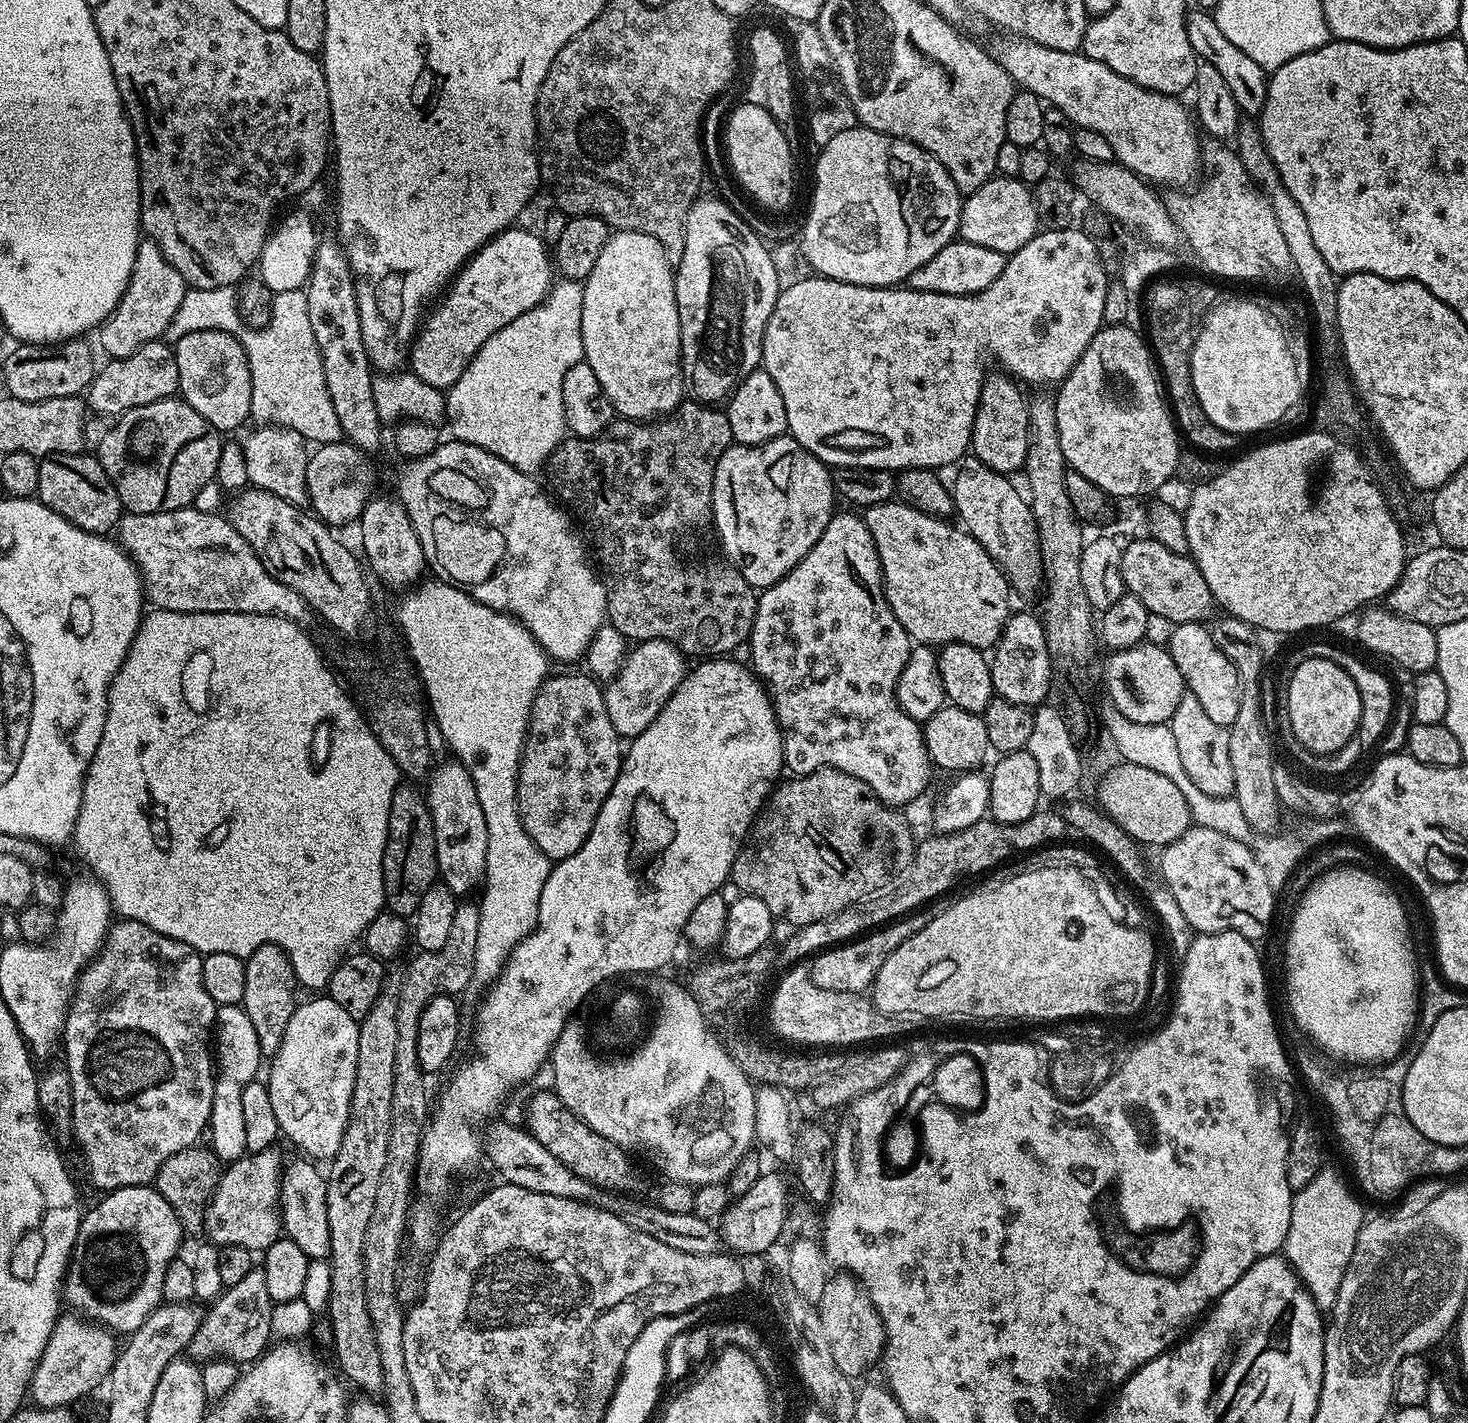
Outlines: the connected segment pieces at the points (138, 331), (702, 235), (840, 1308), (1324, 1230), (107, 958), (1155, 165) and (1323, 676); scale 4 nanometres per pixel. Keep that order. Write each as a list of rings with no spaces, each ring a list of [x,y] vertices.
[[[141,239],[138,254],[134,258],[130,282],[118,306],[98,329],[100,348],[105,352],[105,357],[121,360],[134,354],[134,350],[146,346],[150,341],[161,339],[182,305],[185,291],[182,274],[178,274],[178,270],[174,270],[174,266],[166,262],[162,250],[158,250],[153,240]]]
[[[697,199],[691,210],[689,210],[688,217],[684,219],[684,253],[679,264],[675,265],[674,275],[676,278],[678,322],[680,323],[680,362],[684,378],[690,385],[690,396],[693,401],[709,406],[716,406],[721,402],[727,401],[728,397],[732,395],[733,390],[748,375],[761,367],[764,355],[764,327],[768,324],[770,314],[776,305],[776,299],[780,297],[782,283],[780,284],[780,276],[776,273],[776,264],[772,261],[771,254],[768,253],[769,245],[765,241],[758,239],[754,234],[754,230],[750,230],[750,226],[746,226],[746,222],[742,222],[742,218],[738,218],[738,214],[734,214],[734,210],[730,210],[730,206],[723,199],[704,199]]]
[[[840,1270],[829,1275],[816,1307],[830,1341],[836,1366],[843,1374],[856,1378],[883,1357],[886,1342],[884,1324],[863,1285],[852,1273]]]
[[[1324,1166],[1308,1186],[1292,1197],[1290,1230],[1282,1255],[1321,1310],[1331,1310],[1338,1298],[1342,1274],[1346,1274],[1350,1254],[1354,1254],[1354,1242],[1358,1242],[1360,1227],[1366,1219],[1366,1213],[1356,1201],[1357,1193],[1353,1192],[1334,1169]]]
[[[123,918],[117,919],[109,928],[107,936],[104,938],[104,944],[100,947],[100,953],[85,966],[83,972],[80,973],[79,980],[76,981],[76,994],[72,997],[72,1007],[69,1009],[68,1018],[64,1023],[64,1035],[62,1037],[62,1049],[64,1048],[64,1056],[68,1059],[66,1063],[66,1071],[70,1078],[70,1086],[72,1087],[72,1126],[71,1135],[76,1135],[76,1144],[80,1147],[80,1152],[84,1155],[84,1164],[88,1167],[88,1176],[92,1179],[92,1184],[96,1188],[101,1188],[101,1193],[107,1194],[115,1190],[115,1188],[129,1188],[130,1186],[151,1185],[155,1181],[158,1170],[162,1166],[162,1162],[166,1162],[166,1158],[170,1158],[170,1154],[178,1154],[178,1150],[186,1150],[193,1147],[197,1143],[196,1140],[201,1135],[205,1135],[208,1127],[208,1119],[210,1118],[210,1106],[214,1102],[214,1052],[210,1047],[210,1041],[214,1036],[214,1025],[216,1022],[216,1010],[218,1005],[210,998],[210,994],[206,994],[206,986],[202,986],[202,962],[204,956],[199,952],[195,952],[190,946],[186,946],[186,942],[178,942],[174,938],[166,938],[166,934],[158,934],[158,930],[150,930],[150,926],[146,926],[142,922],[134,922]]]
[[[1017,35],[1008,39],[1012,40],[998,41],[994,49],[1002,70],[1023,91],[1034,94],[1045,105],[1062,110],[1076,128],[1102,134],[1110,142],[1113,157],[1134,174],[1156,186],[1172,184],[1168,186],[1176,190],[1187,189],[1197,179],[1202,168],[1201,133],[1183,99],[1138,86],[1130,78],[1114,74],[1110,66],[1094,62],[1083,51],[1050,50]]]
[[[1310,658],[1302,662],[1287,677],[1290,726],[1293,738],[1315,755],[1329,755],[1341,750],[1357,735],[1362,714],[1362,698],[1358,694],[1358,686],[1354,686],[1354,678],[1346,674],[1342,666],[1330,662],[1326,658]]]

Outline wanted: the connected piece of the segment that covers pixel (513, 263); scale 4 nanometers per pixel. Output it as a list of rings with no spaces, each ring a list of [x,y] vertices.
[[[521,226],[507,228],[492,240],[484,243],[479,250],[464,263],[464,267],[452,277],[446,291],[439,297],[440,305],[423,317],[410,349],[410,371],[422,382],[441,390],[447,390],[462,378],[469,362],[476,357],[476,351],[502,326],[514,322],[526,310],[543,302],[554,283],[554,260],[550,248],[539,235],[527,232]]]

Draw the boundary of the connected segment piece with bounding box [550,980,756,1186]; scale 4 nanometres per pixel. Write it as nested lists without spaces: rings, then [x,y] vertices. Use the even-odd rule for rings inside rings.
[[[656,980],[652,984],[652,998],[650,996],[651,1003],[656,1003],[656,1021],[654,1019],[651,1021],[650,1027],[647,1029],[646,1035],[639,1041],[638,1046],[633,1047],[631,1050],[633,1052],[628,1052],[625,1054],[625,1056],[618,1056],[622,1054],[612,1054],[607,1060],[604,1056],[599,1056],[598,1053],[595,1052],[594,1049],[591,1048],[590,1045],[588,1045],[588,1040],[586,1037],[584,1037],[584,1032],[582,1029],[579,1028],[578,1025],[576,1025],[576,1022],[569,1022],[569,1024],[564,1027],[562,1030],[562,1034],[558,1034],[558,1042],[554,1042],[554,1046],[552,1047],[552,1054],[550,1057],[550,1065],[553,1068],[554,1072],[554,1080],[552,1084],[552,1088],[555,1091],[556,1097],[559,1098],[559,1100],[564,1103],[564,1107],[568,1108],[570,1111],[573,1112],[574,1115],[576,1115],[579,1120],[584,1120],[586,1122],[586,1126],[590,1126],[592,1130],[597,1132],[598,1134],[602,1134],[602,1138],[610,1138],[610,1142],[614,1142],[619,1146],[619,1148],[623,1148],[625,1152],[629,1154],[637,1154],[636,1152],[645,1152],[648,1156],[653,1156],[654,1159],[656,1159],[656,1164],[658,1167],[661,1168],[662,1171],[665,1172],[667,1179],[669,1181],[675,1182],[677,1184],[687,1184],[689,1186],[699,1186],[702,1184],[724,1184],[725,1181],[727,1181],[728,1177],[732,1175],[732,1171],[734,1170],[734,1166],[738,1166],[738,1162],[743,1158],[743,1156],[749,1152],[749,1150],[753,1147],[752,1144],[754,1144],[754,1141],[756,1140],[756,1132],[755,1132],[755,1094],[756,1094],[756,1088],[754,1087],[754,1084],[751,1080],[748,1079],[746,1074],[742,1072],[742,1070],[739,1069],[739,1066],[735,1064],[734,1058],[730,1056],[730,1054],[727,1052],[727,1050],[724,1048],[723,1043],[720,1039],[720,1037],[717,1035],[715,1031],[710,1027],[708,1020],[706,1017],[704,1017],[703,1013],[700,1012],[700,1005],[695,1000],[695,998],[692,997],[691,993],[689,992],[689,989],[685,987],[685,985],[682,983],[675,984],[672,980]]]

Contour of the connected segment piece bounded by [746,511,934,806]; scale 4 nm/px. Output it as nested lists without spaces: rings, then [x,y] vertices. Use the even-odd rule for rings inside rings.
[[[837,511],[830,518],[822,538],[808,551],[806,558],[802,558],[802,562],[798,562],[794,570],[790,570],[790,574],[786,574],[778,582],[774,582],[759,593],[754,626],[748,636],[746,651],[752,655],[752,661],[750,661],[752,671],[760,677],[768,695],[772,697],[772,709],[776,712],[776,721],[782,734],[784,766],[792,776],[805,776],[816,771],[817,768],[837,768],[846,774],[854,774],[854,778],[862,778],[862,782],[866,782],[866,786],[874,790],[874,794],[882,803],[904,806],[900,804],[908,804],[915,796],[923,794],[928,779],[931,778],[932,772],[934,773],[932,758],[928,755],[928,748],[924,744],[921,721],[910,718],[896,700],[898,678],[906,666],[914,644],[908,631],[902,626],[902,622],[894,618],[884,597],[884,581],[880,579],[880,559],[864,517],[855,511],[852,512]]]

